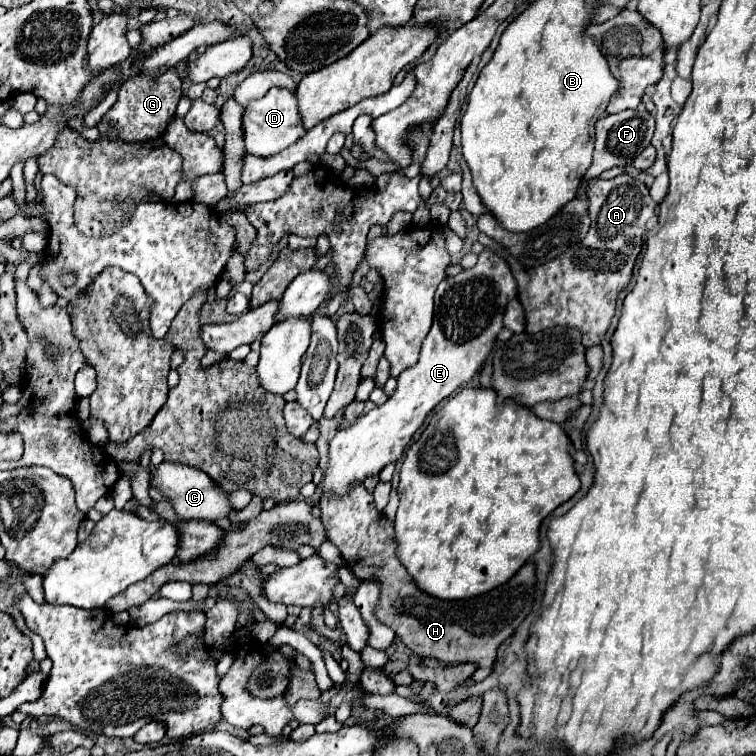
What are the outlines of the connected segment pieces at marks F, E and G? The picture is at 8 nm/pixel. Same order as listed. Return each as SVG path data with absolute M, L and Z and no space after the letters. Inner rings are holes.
M640 104L636 110L624 110L618 114L602 116L596 122L596 148L594 148L594 162L584 174L584 178L598 178L604 170L620 166L624 168L628 162L632 162L646 146L650 146L654 136L654 116Z
M488 248L478 256L478 264L474 268L440 282L434 296L434 324L422 344L418 364L398 376L398 388L386 404L374 406L368 414L338 430L332 438L326 476L318 486L320 496L346 496L354 484L364 482L368 476L378 476L384 466L402 456L426 414L482 368L484 360L492 352L496 334L502 330L504 308L512 298L516 298L516 292L516 280L510 266Z
M176 68L166 70L158 78L146 78L144 74L132 76L122 84L116 104L106 112L106 116L98 124L98 130L106 132L106 130L114 128L118 132L118 136L122 136L126 142L160 138L164 134L170 118L176 112L176 104L178 104L180 96L182 96L182 80L180 80Z

